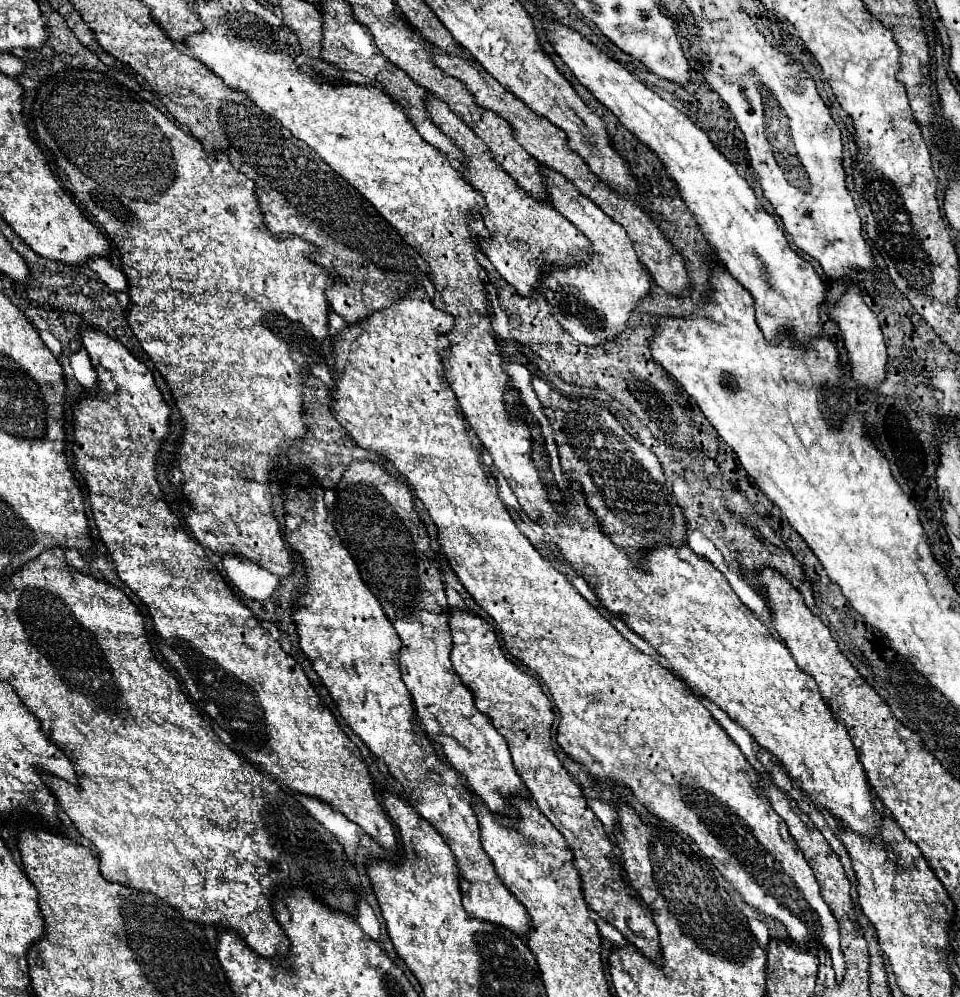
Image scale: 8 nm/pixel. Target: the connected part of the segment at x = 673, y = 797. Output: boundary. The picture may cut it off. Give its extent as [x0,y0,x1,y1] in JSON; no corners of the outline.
[330,288,844,980]

